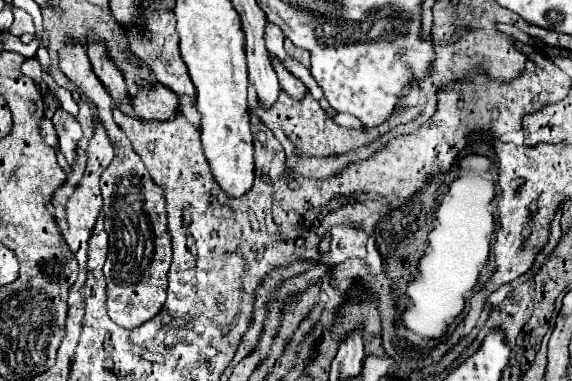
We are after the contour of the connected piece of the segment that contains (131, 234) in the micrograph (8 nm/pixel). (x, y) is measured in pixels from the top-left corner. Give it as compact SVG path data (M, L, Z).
M66 42L58 52L60 70L82 90L82 94L96 106L100 122L114 146L114 160L104 170L100 178L104 212L106 212L106 232L110 236L110 252L104 264L106 276L106 294L108 294L108 316L124 328L140 326L160 312L166 300L166 274L172 262L172 246L166 230L166 212L164 212L164 192L156 186L140 160L132 150L130 140L120 132L118 124L112 120L112 96L106 92L106 86L92 72L92 64L86 56L86 48L80 42Z

